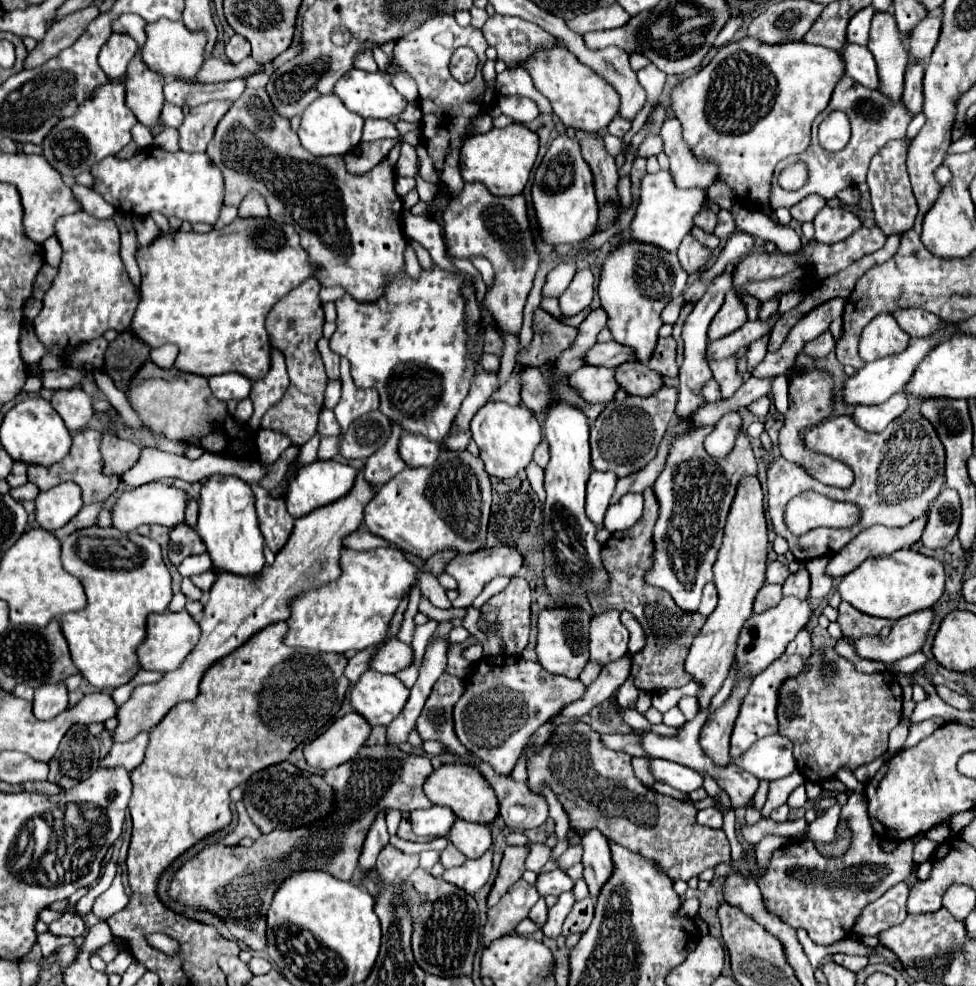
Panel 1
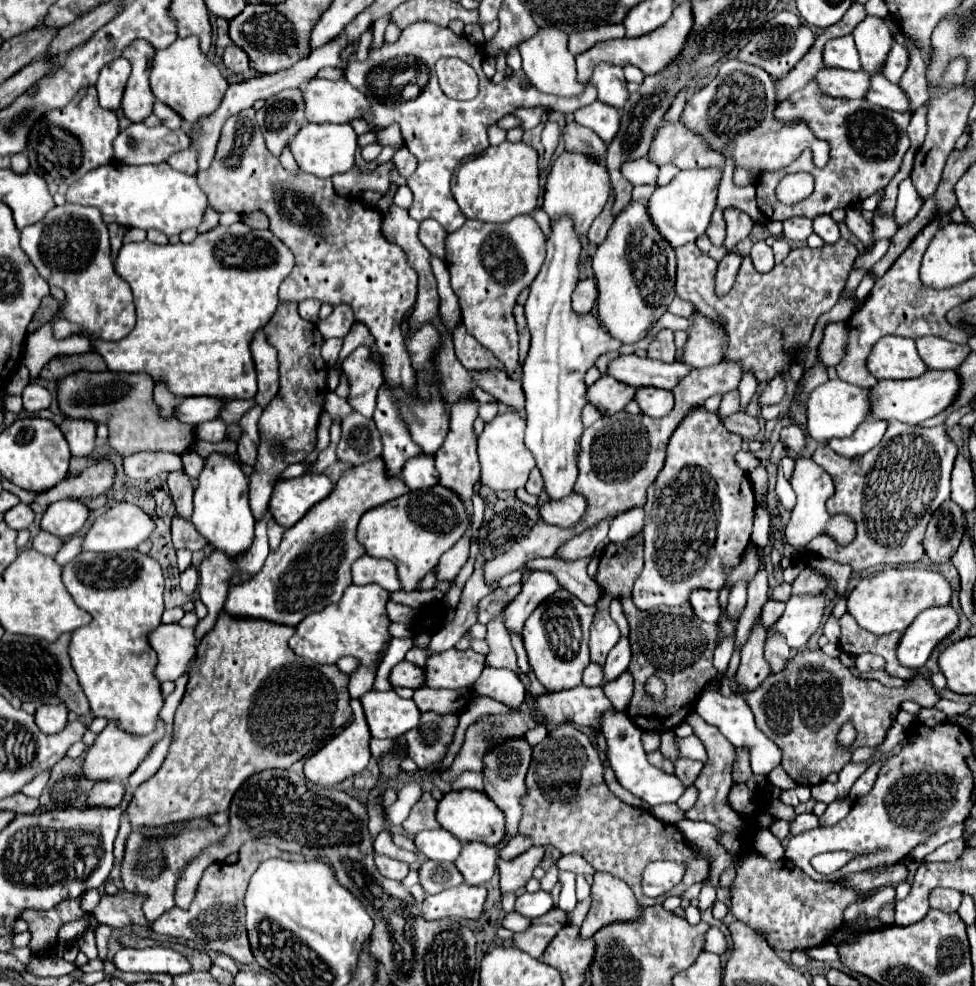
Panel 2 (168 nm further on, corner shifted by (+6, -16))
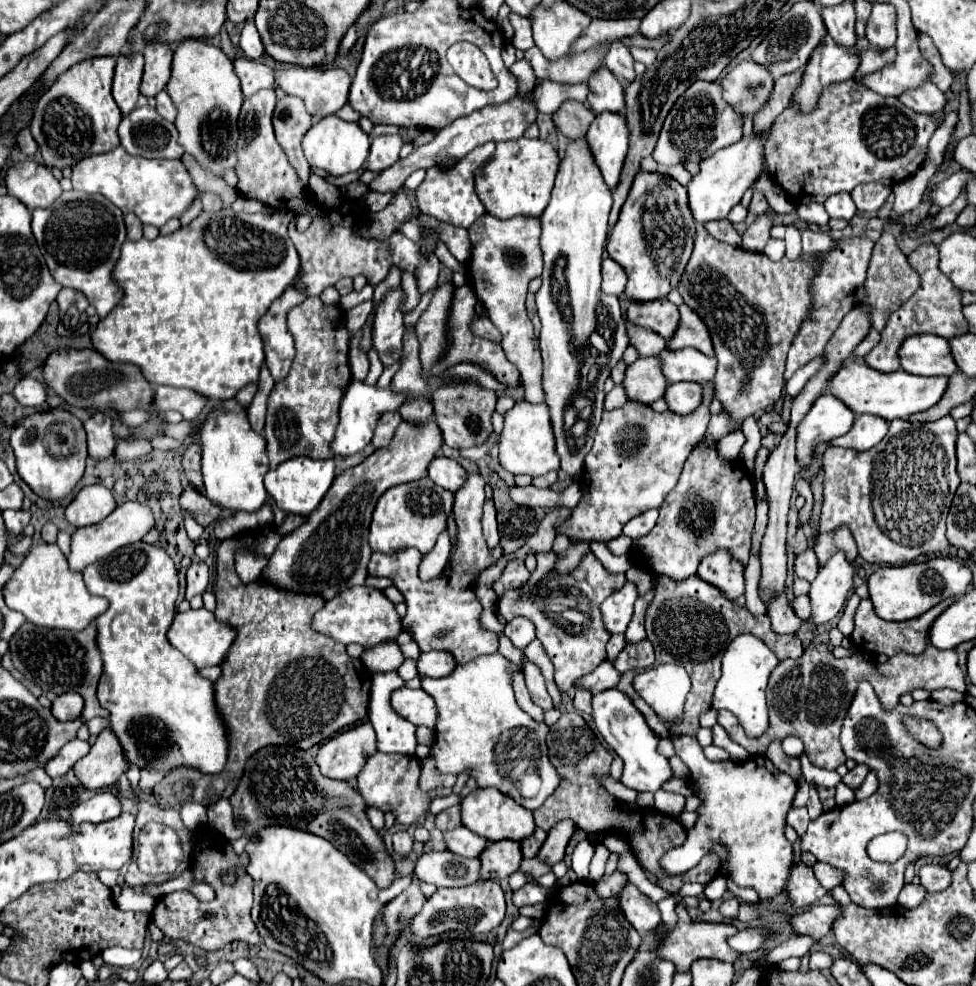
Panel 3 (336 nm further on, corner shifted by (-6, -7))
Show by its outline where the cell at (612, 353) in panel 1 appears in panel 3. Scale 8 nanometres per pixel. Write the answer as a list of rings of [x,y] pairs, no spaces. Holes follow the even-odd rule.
[[[665,349],[659,359],[663,363],[663,371],[665,371],[665,377],[669,379],[669,383],[695,381],[695,383],[703,385],[703,383],[711,381],[717,371],[715,357],[707,357],[693,349],[681,349],[677,353]]]

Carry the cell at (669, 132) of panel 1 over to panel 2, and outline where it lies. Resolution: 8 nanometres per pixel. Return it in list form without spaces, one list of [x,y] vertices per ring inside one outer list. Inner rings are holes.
[[[663,124],[651,150],[647,154],[657,166],[673,164],[677,168],[723,168],[725,158],[703,144],[699,136],[693,136],[683,124]]]

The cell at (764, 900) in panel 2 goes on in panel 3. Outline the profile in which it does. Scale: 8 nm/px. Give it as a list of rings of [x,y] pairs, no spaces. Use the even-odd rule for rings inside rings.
[[[803,863],[793,865],[791,877],[789,877],[789,883],[787,883],[787,893],[789,893],[789,901],[795,907],[805,907],[809,903],[815,903],[823,895],[827,895],[827,891],[815,879],[813,869],[803,865]]]

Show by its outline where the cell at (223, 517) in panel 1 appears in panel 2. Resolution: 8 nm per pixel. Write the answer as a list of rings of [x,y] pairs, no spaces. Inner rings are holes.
[[[211,454],[205,462],[207,464],[195,488],[195,512],[191,522],[213,550],[219,550],[235,560],[251,548],[255,538],[253,534],[255,518],[249,508],[249,480],[241,472],[237,458]]]

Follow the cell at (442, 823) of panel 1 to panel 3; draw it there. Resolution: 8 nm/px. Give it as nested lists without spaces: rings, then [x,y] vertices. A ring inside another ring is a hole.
[[[459,827],[459,829],[445,833],[445,843],[451,853],[471,859],[471,857],[479,857],[483,853],[487,839],[469,831],[467,827]]]

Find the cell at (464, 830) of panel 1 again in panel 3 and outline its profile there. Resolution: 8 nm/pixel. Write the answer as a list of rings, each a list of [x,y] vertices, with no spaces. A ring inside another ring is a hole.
[[[497,841],[485,847],[481,859],[481,877],[483,879],[505,879],[521,867],[521,843],[517,841]]]

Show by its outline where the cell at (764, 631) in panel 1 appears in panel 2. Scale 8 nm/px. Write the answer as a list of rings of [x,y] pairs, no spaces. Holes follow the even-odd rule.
[[[823,594],[791,596],[787,600],[783,616],[771,628],[767,628],[767,636],[773,636],[777,632],[787,640],[789,648],[803,648],[805,642],[819,628],[823,620],[823,610],[825,610]]]

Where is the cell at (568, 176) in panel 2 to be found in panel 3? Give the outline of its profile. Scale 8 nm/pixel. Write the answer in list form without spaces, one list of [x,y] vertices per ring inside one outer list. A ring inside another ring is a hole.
[[[603,111],[597,115],[587,131],[587,141],[595,155],[595,163],[599,165],[609,187],[615,187],[621,175],[623,159],[629,151],[629,135],[631,131],[625,113],[619,115],[613,111]]]

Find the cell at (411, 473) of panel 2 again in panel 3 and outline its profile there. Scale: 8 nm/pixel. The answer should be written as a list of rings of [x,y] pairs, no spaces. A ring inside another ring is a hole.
[[[435,457],[429,465],[429,479],[433,479],[433,483],[439,487],[455,493],[467,481],[467,471],[455,459]]]

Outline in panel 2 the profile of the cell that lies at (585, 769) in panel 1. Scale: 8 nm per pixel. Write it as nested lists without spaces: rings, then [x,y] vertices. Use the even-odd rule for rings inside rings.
[[[561,724],[547,732],[543,742],[533,748],[533,760],[525,778],[527,794],[521,800],[523,818],[519,834],[533,840],[535,846],[555,846],[561,854],[579,854],[595,870],[609,872],[621,878],[637,896],[641,906],[663,904],[665,896],[647,898],[641,890],[643,868],[649,862],[669,860],[683,862],[685,876],[671,890],[671,896],[681,896],[689,886],[701,882],[709,874],[709,862],[699,858],[687,844],[685,836],[673,824],[657,820],[649,810],[635,808],[619,800],[605,784],[603,764],[591,740],[571,724]]]

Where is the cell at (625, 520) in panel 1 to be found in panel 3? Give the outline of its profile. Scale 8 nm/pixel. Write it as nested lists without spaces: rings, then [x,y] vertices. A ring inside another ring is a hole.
[[[649,509],[649,511],[633,517],[633,519],[623,527],[623,535],[631,537],[631,539],[639,539],[639,537],[647,535],[647,533],[655,527],[657,515],[659,515],[657,509]]]

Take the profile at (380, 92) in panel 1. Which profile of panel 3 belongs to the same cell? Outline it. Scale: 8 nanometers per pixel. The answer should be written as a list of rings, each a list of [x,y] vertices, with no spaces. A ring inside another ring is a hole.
[[[289,67],[289,69],[277,69],[275,71],[275,85],[287,95],[301,97],[307,105],[307,111],[315,117],[327,117],[335,115],[349,97],[349,87],[351,87],[351,77],[347,75],[345,69],[321,69],[321,67]]]

